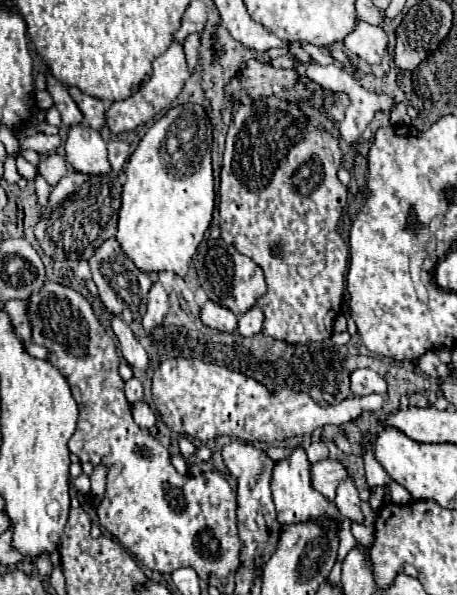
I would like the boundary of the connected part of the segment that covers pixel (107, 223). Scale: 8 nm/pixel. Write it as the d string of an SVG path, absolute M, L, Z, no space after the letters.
M67 173L51 191L49 201L41 213L45 237L51 245L41 247L43 255L55 261L81 261L95 255L95 251L115 235L121 205L121 183L113 175L83 175Z

